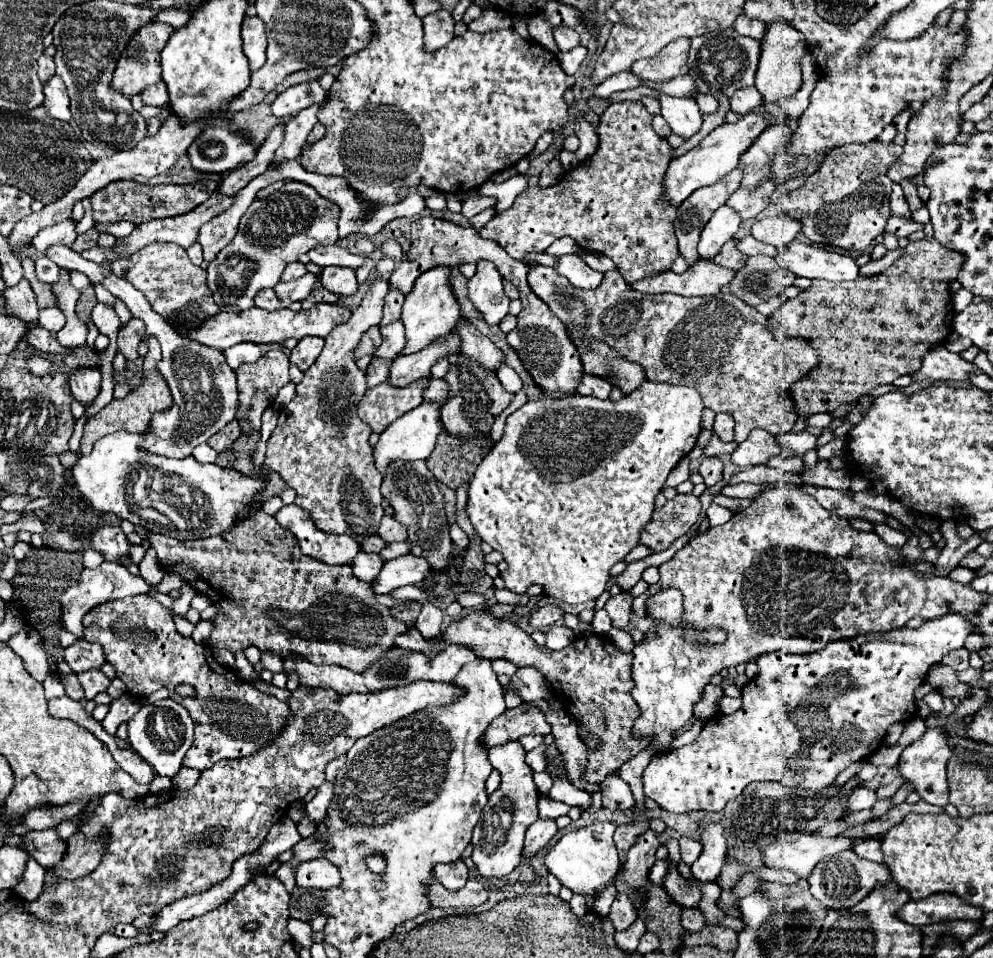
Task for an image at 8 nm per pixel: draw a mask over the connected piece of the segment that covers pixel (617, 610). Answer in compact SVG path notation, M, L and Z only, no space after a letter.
M621 592L607 600L605 610L609 612L609 616L613 620L613 626L631 634L633 644L639 644L639 642L643 642L645 634L639 632L637 628L633 628L633 624L631 624L631 604L633 604L633 596L629 592Z

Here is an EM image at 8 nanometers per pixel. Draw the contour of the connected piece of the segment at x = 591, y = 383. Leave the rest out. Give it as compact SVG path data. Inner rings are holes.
M583 374L583 380L581 380L577 392L579 392L581 396L595 396L595 398L607 400L609 394L611 394L611 386L607 384L607 380L603 380L603 378L599 378L599 376Z

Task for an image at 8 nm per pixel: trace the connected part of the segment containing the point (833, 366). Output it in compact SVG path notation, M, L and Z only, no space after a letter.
M923 238L915 240L913 246L907 246L897 261L879 276L859 276L853 282L813 280L809 290L799 292L799 296L793 300L785 300L781 308L767 318L767 330L771 330L775 338L809 340L811 348L819 352L819 364L829 368L829 376L823 372L823 368L813 368L807 376L803 376L803 380L791 384L789 392L795 400L797 414L811 416L819 412L833 412L841 404L857 400L879 384L891 384L897 376L919 370L923 356L931 348L945 344L953 330L953 302L951 292L947 292L947 284L957 278L961 264L963 256L959 252L941 246L935 238Z

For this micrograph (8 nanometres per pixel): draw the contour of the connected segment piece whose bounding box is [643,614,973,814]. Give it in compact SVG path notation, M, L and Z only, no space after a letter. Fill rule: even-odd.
M947 614L939 620L925 622L917 630L901 628L883 634L835 640L813 654L771 652L755 658L753 662L759 666L759 674L743 686L741 710L729 716L715 714L711 720L707 720L701 734L691 744L671 750L665 756L651 758L643 772L645 796L655 800L659 808L667 812L683 814L695 810L719 812L731 798L737 798L747 784L757 780L777 780L785 786L801 786L805 790L821 792L835 782L839 772L879 750L885 728L917 716L913 690L925 682L931 666L939 664L947 652L963 646L971 630L973 626L963 616ZM819 690L823 690L823 694L825 690L831 690L833 698L845 698L845 724L833 722L831 716L827 716L827 700L819 700ZM797 756L801 764L795 764Z

